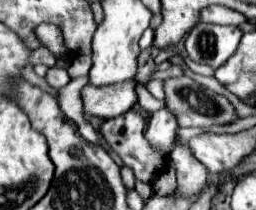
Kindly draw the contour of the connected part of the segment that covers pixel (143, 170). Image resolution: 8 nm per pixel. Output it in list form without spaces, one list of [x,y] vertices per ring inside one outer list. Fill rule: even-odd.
[[[131,108],[127,114],[121,114],[117,118],[111,118],[111,120],[105,120],[101,126],[99,126],[99,132],[103,136],[103,140],[107,142],[109,150],[113,150],[125,166],[129,166],[135,174],[137,180],[141,182],[147,182],[147,184],[155,184],[159,180],[159,176],[165,172],[167,168],[167,162],[169,162],[169,156],[159,152],[159,148],[151,146],[145,138],[145,126],[147,126],[147,120],[145,120],[145,114],[141,110],[135,110]]]

